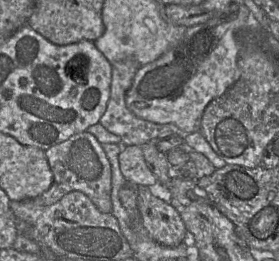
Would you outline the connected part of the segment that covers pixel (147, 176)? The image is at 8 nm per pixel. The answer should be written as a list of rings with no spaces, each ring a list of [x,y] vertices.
[[[123,146],[118,156],[120,170],[128,184],[152,186],[157,179],[148,168],[140,146]]]

